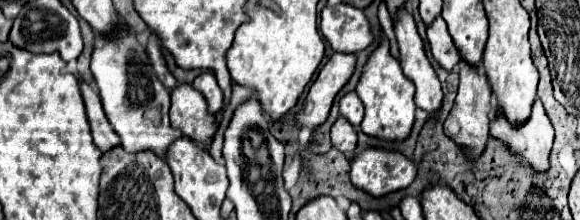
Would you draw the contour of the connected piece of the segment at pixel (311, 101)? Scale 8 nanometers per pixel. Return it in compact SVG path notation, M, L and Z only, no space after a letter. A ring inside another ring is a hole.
M334 53L330 57L330 61L320 69L316 81L310 85L302 109L294 117L298 127L316 129L326 121L332 101L336 93L344 87L344 83L350 79L350 75L354 73L354 65L356 65L354 55Z

